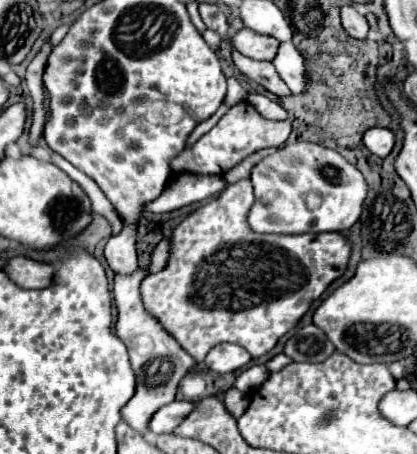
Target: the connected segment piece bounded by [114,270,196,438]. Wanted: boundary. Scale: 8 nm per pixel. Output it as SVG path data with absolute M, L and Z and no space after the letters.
M136 270L130 276L116 276L114 278L114 300L118 308L118 322L116 322L116 334L122 338L122 342L128 348L130 364L136 374L136 394L128 400L128 404L122 408L122 420L134 428L140 436L150 438L150 418L154 412L158 412L162 406L170 404L176 396L178 382L182 376L196 364L194 358L152 318L142 306L140 300L140 282L142 276L146 276L146 270Z

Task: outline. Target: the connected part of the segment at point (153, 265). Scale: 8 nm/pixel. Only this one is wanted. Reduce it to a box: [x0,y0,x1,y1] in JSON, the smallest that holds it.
[148,238,170,274]

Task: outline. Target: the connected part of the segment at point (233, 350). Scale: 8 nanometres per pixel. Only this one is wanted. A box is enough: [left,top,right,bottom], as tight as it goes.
[206,342,252,374]

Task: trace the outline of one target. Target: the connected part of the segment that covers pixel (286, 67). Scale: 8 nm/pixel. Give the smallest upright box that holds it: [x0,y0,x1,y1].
[272,42,304,94]

